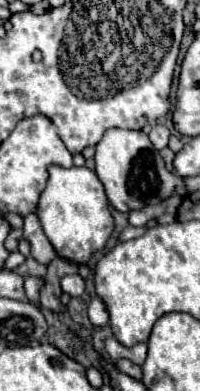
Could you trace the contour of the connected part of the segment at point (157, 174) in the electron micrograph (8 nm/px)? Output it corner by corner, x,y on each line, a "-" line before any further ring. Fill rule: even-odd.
112,128
96,144
96,174
106,188
110,204
118,212
142,210
144,206
154,206
170,196
184,196
184,180
172,174
160,152
150,144
150,138
142,130
122,130

